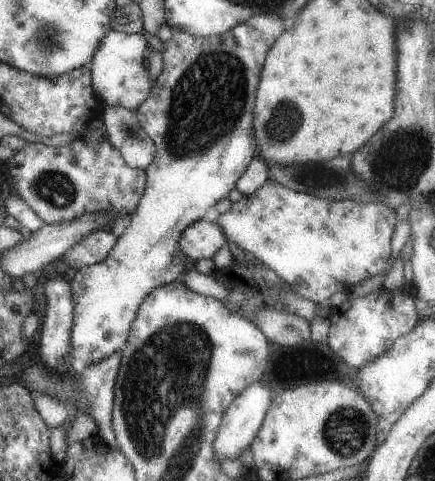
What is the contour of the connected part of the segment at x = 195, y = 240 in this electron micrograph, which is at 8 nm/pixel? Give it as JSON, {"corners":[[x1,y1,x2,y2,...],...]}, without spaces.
{"corners":[[201,219,182,232,179,248,194,264,202,258,212,258,226,240,225,231,218,222]]}

